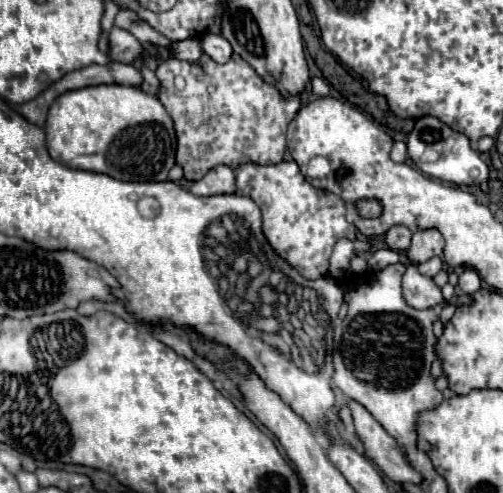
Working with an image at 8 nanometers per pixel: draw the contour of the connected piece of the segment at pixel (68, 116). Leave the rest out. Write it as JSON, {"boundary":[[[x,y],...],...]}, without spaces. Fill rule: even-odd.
{"boundary":[[[101,84],[61,94],[53,102],[53,114],[51,110],[47,114],[45,134],[51,158],[73,170],[99,172],[123,182],[163,182],[167,178],[167,172],[175,166],[177,140],[171,116],[155,96],[149,96],[133,86]]]}

